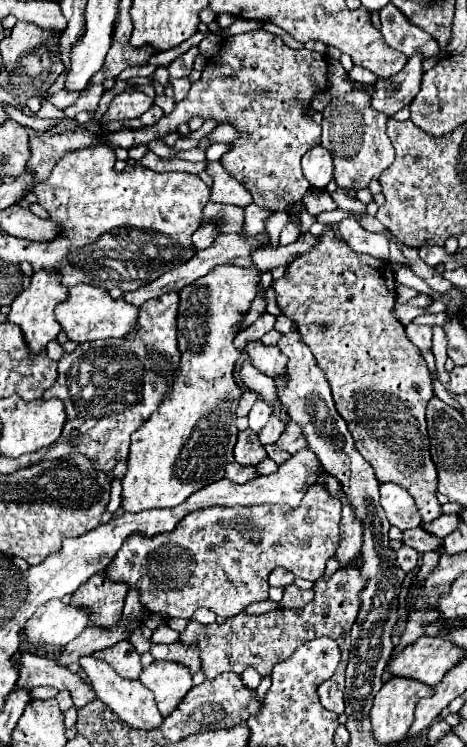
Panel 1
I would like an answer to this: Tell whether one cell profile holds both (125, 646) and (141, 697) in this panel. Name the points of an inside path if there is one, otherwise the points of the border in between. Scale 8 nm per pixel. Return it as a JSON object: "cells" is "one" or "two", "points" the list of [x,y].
{"cells":"two","points":[[93,656],[97,660],[105,661],[108,665],[111,665],[112,669],[120,677],[131,680],[139,679]]}

